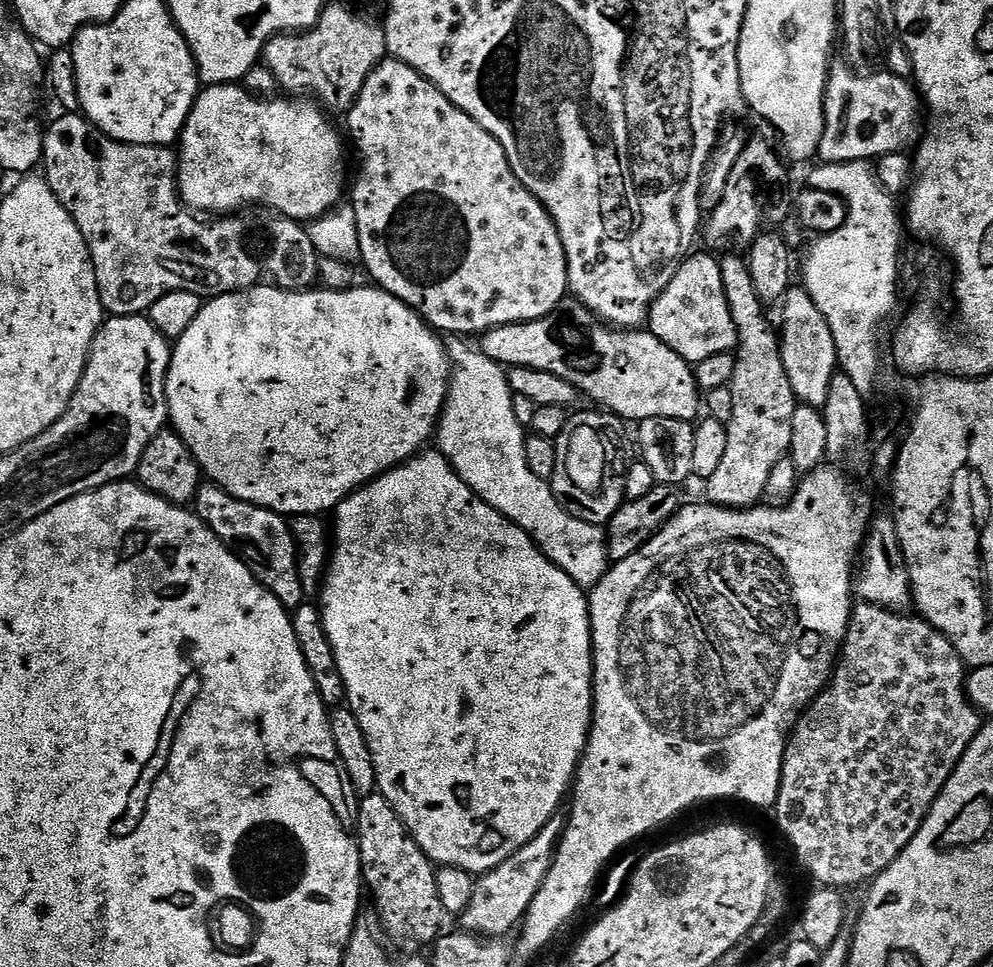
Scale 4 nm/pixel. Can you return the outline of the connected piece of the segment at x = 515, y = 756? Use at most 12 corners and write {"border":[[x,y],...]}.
{"border":[[421,450],[318,607],[379,795],[483,874],[592,730],[585,589]]}

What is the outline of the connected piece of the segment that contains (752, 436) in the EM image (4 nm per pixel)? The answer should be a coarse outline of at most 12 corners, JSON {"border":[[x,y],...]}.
{"border":[[720,260],[734,410],[707,503],[751,508],[798,401],[749,265]]}

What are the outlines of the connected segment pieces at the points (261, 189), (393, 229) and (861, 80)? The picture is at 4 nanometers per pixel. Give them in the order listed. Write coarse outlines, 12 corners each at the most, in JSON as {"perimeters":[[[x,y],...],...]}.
{"perimeters":[[[197,96],[178,195],[311,222],[345,199],[344,140],[308,98]],[[406,62],[346,113],[360,260],[441,334],[553,315],[556,221]],[[887,70],[828,74],[826,164],[915,145],[919,91]]]}

